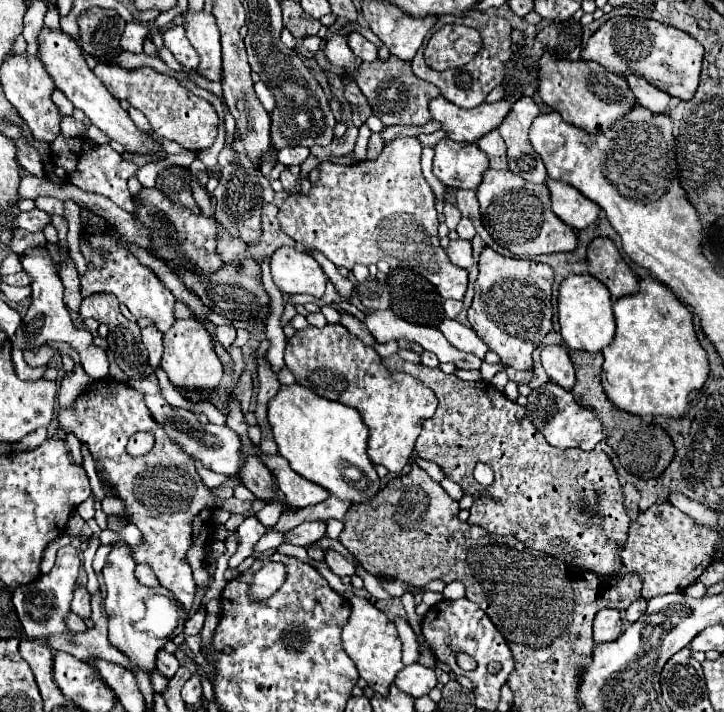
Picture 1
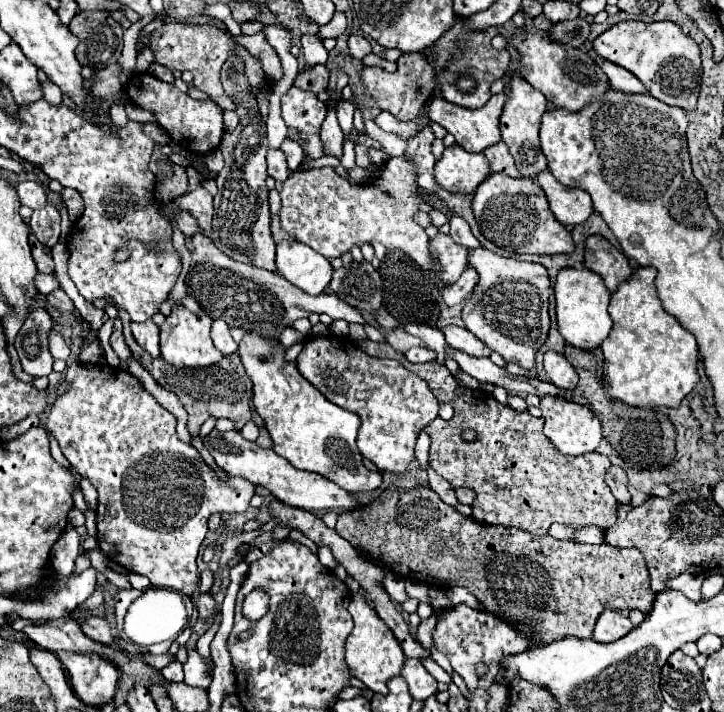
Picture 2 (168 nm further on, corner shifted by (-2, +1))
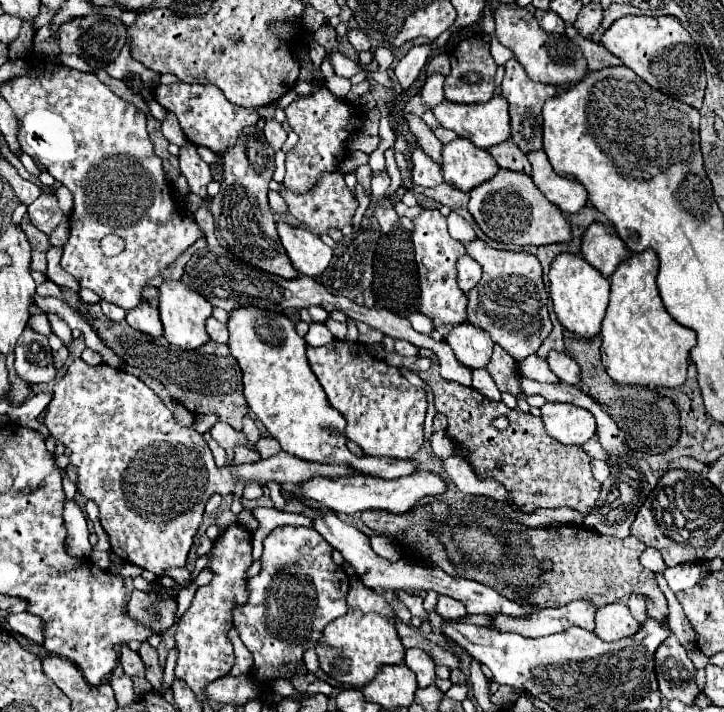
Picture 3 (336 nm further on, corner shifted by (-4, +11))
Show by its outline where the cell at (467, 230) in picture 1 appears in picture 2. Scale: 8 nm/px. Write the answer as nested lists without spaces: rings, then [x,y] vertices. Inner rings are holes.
[[[451,216],[449,224],[451,224],[449,236],[451,236],[457,244],[461,244],[461,246],[465,246],[465,248],[477,248],[477,246],[479,246],[479,240],[471,234],[469,224],[467,224],[463,218],[459,218],[459,216]]]

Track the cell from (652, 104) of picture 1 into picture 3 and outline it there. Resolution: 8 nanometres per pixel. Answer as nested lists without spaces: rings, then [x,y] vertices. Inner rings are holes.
[[[567,26],[565,32],[585,52],[585,58],[589,62],[589,70],[603,70],[603,68],[609,68],[609,66],[623,66],[623,62],[617,56],[613,56],[603,44],[597,44],[591,38],[583,38],[573,26]]]

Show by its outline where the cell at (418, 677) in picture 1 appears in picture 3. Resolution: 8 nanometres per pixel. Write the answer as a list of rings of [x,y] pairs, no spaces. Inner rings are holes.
[[[411,648],[405,652],[405,664],[417,674],[419,688],[425,688],[435,682],[435,664],[433,660],[419,648]]]

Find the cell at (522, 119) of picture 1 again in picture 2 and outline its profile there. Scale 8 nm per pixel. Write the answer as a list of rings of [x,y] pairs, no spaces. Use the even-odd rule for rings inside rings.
[[[513,74],[509,80],[507,104],[501,114],[501,134],[503,134],[503,142],[509,146],[509,152],[519,172],[529,178],[535,178],[541,170],[547,168],[547,162],[539,144],[539,126],[541,126],[541,116],[545,110],[547,110],[545,96],[539,90],[535,90],[529,82],[525,82],[521,76]]]

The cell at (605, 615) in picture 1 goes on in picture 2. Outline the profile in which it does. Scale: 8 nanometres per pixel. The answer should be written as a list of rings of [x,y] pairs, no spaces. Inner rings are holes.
[[[605,610],[597,624],[595,624],[595,630],[593,630],[593,638],[597,642],[615,642],[619,638],[623,638],[625,634],[629,634],[633,630],[633,624],[631,620],[621,614],[621,612],[615,612],[615,610]]]

